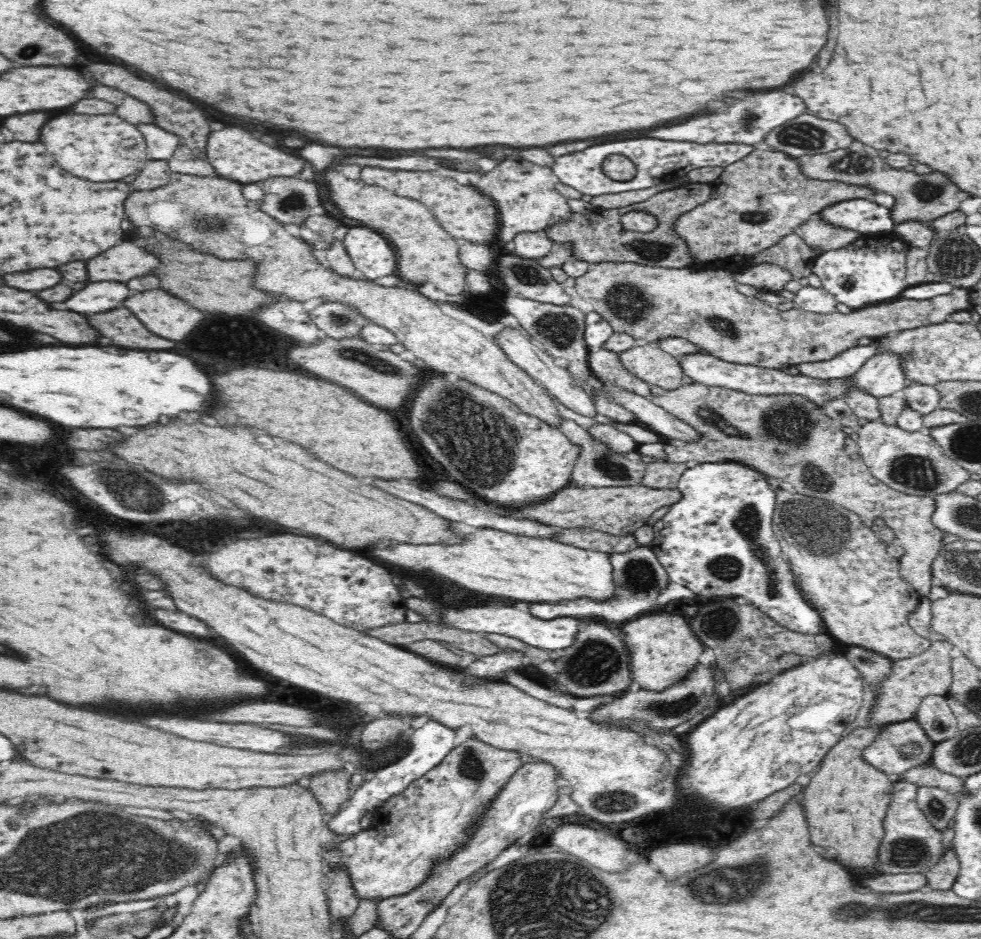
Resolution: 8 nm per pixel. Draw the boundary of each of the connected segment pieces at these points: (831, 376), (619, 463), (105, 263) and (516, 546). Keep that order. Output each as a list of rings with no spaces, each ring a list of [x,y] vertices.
[[[875,342],[866,346],[854,346],[842,354],[838,354],[832,360],[824,362],[806,362],[806,364],[796,364],[799,374],[810,378],[820,378],[822,380],[834,380],[852,376],[858,372],[860,367],[871,357],[880,352],[880,345]]]
[[[564,418],[561,420],[559,429],[576,445],[580,445],[580,454],[571,472],[571,482],[576,487],[609,487],[609,486],[632,486],[640,485],[645,473],[645,463],[636,450],[627,453],[616,453],[594,439],[587,430],[580,427],[576,422]]]
[[[122,242],[98,258],[92,258],[86,262],[88,270],[88,280],[90,282],[102,282],[102,280],[112,280],[112,282],[128,282],[130,278],[144,276],[152,272],[160,262],[136,246],[134,242]]]
[[[489,528],[464,535],[463,541],[456,544],[416,546],[388,542],[366,548],[361,553],[398,568],[440,576],[476,593],[500,595],[532,603],[559,603],[582,597],[603,601],[613,595],[615,587],[609,553],[578,548],[553,538],[532,538]]]

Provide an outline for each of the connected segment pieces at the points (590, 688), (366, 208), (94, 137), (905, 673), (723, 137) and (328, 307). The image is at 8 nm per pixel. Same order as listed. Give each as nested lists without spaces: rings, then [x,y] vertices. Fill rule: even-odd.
[[[587,622],[586,630],[576,634],[573,646],[558,650],[558,658],[553,660],[556,666],[556,682],[568,692],[572,699],[576,697],[616,695],[632,689],[634,681],[628,668],[628,652],[622,642],[620,628],[612,628],[608,623]]]
[[[326,170],[322,178],[326,180],[330,202],[346,218],[358,220],[362,226],[376,230],[394,246],[398,258],[398,276],[418,285],[432,282],[438,290],[450,296],[456,294],[467,296],[465,280],[467,269],[456,258],[458,256],[456,240],[444,228],[440,228],[440,224],[434,220],[434,214],[424,204],[410,198],[398,198],[390,190],[384,190],[380,186],[368,186],[362,180],[344,178],[336,170]]]
[[[72,114],[72,116],[56,116],[44,124],[40,142],[48,148],[54,160],[70,174],[78,178],[86,178],[92,182],[121,181],[122,178],[140,170],[146,158],[146,144],[142,134],[136,126],[128,124],[126,120],[114,114],[100,114],[100,116],[86,116],[86,114]]]
[[[946,640],[931,642],[930,648],[924,650],[922,654],[892,661],[892,673],[886,676],[882,682],[878,694],[875,695],[873,703],[868,701],[867,706],[863,706],[857,714],[856,720],[852,723],[852,728],[867,727],[870,725],[885,726],[890,723],[907,721],[915,718],[916,711],[920,706],[920,701],[928,695],[949,696],[950,686],[952,686],[952,669],[950,651],[953,646]]]
[[[756,90],[744,92],[742,98],[734,98],[728,112],[710,112],[710,114],[694,114],[688,120],[674,122],[652,130],[648,138],[662,138],[662,140],[686,140],[698,144],[746,144],[752,146],[765,140],[766,136],[784,125],[788,120],[806,113],[806,104],[802,98],[792,96],[784,90]]]
[[[321,302],[320,304],[322,306],[311,310],[309,315],[321,334],[332,336],[333,340],[356,337],[363,343],[363,338],[359,334],[360,329],[370,323],[367,318],[364,318],[357,310],[339,302]]]

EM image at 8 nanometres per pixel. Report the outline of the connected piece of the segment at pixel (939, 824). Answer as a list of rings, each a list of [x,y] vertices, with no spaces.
[[[920,786],[917,788],[917,807],[936,830],[944,830],[950,827],[950,820],[957,811],[957,795],[935,786]]]

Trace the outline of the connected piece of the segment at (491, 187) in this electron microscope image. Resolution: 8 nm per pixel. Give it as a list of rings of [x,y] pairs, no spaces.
[[[504,160],[484,178],[480,178],[476,188],[480,188],[482,194],[489,197],[498,208],[499,227],[495,240],[505,244],[512,242],[520,232],[544,231],[554,223],[569,220],[572,211],[567,199],[556,190],[555,184],[558,181],[559,178],[550,167],[537,166],[528,160]]]

